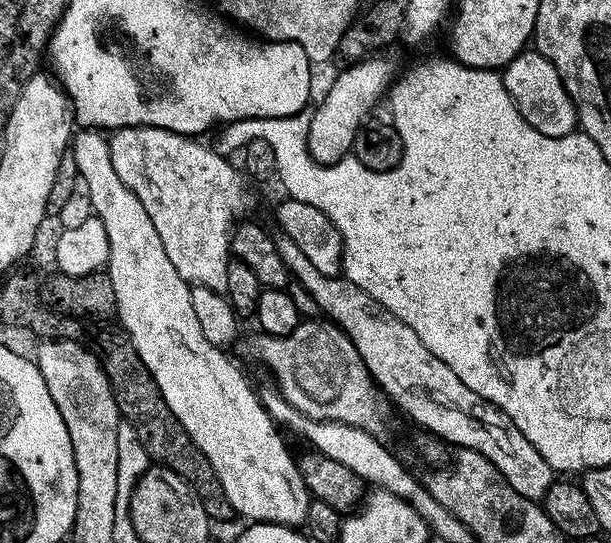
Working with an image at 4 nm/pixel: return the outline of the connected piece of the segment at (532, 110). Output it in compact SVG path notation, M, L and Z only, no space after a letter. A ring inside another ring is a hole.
M533 49L521 51L501 72L501 77L511 101L516 104L518 113L528 125L532 125L536 131L544 133L550 139L564 139L575 134L578 110L574 107L572 97L568 97L568 89L564 89L560 73L556 73L548 57Z

